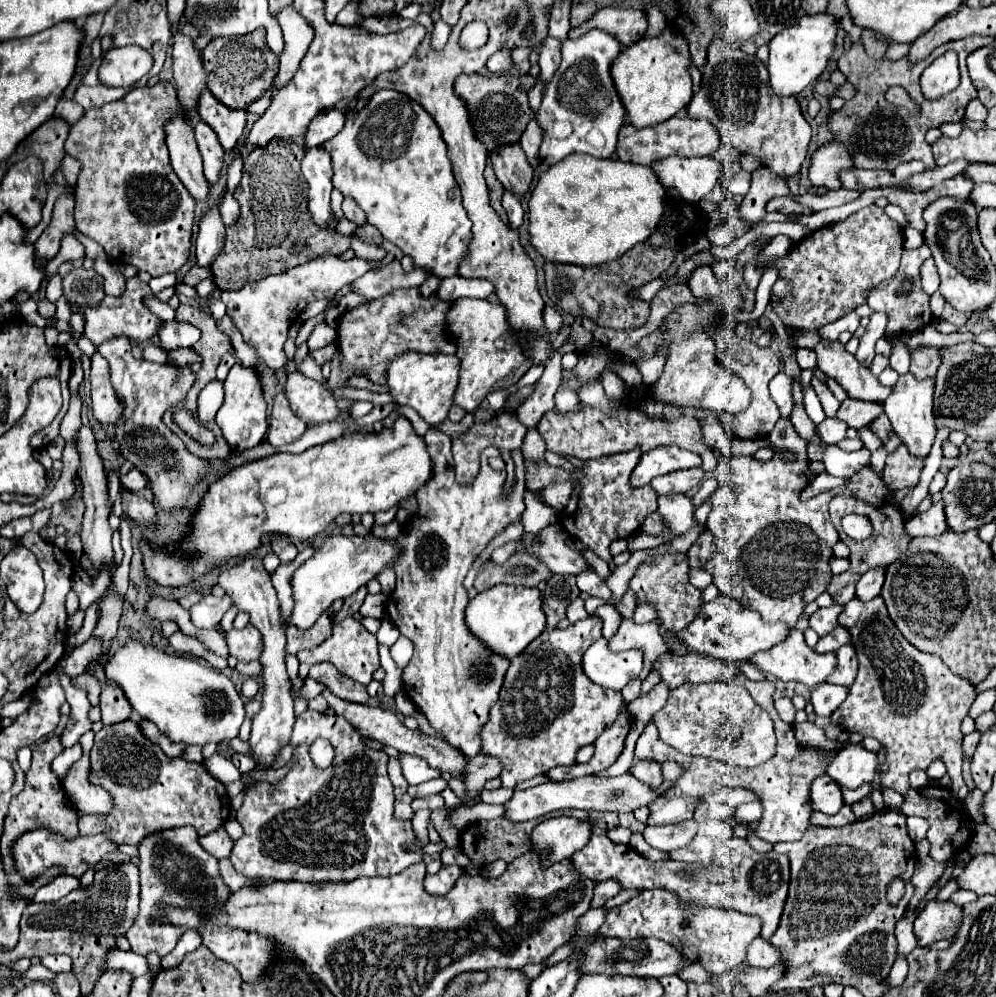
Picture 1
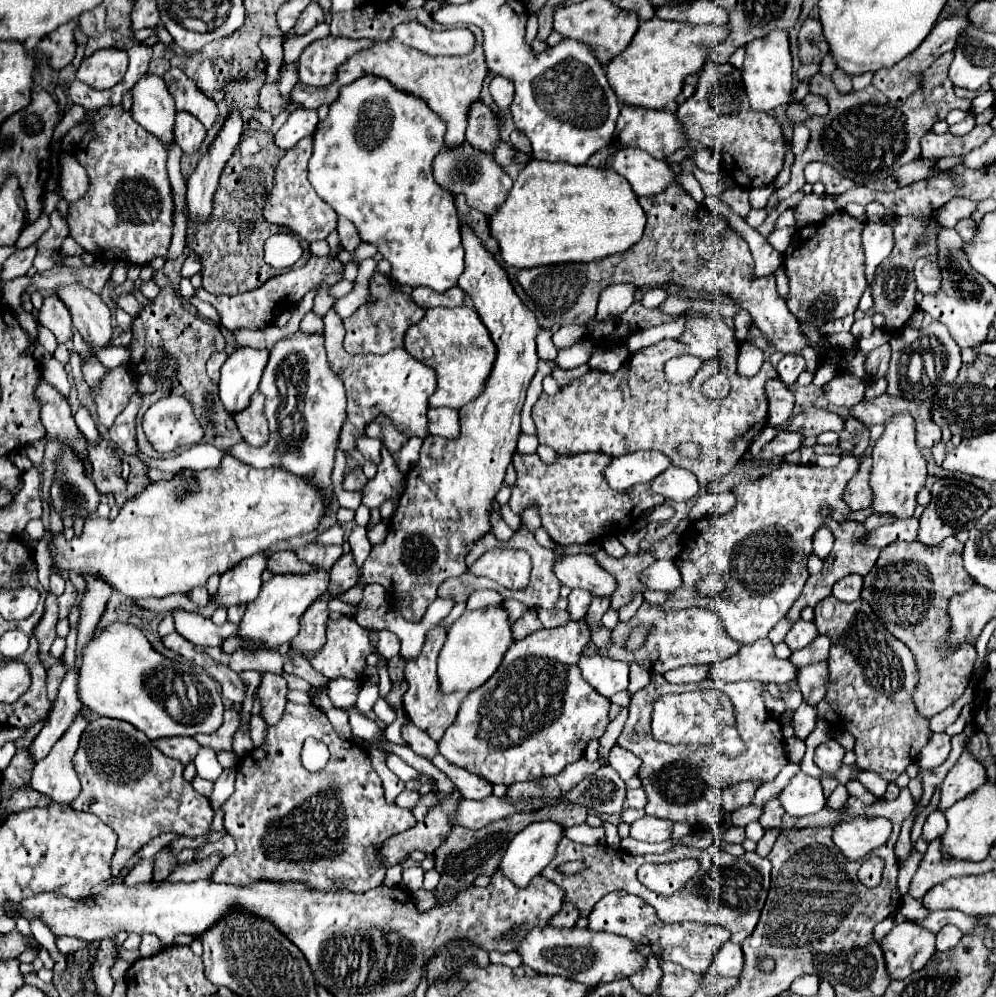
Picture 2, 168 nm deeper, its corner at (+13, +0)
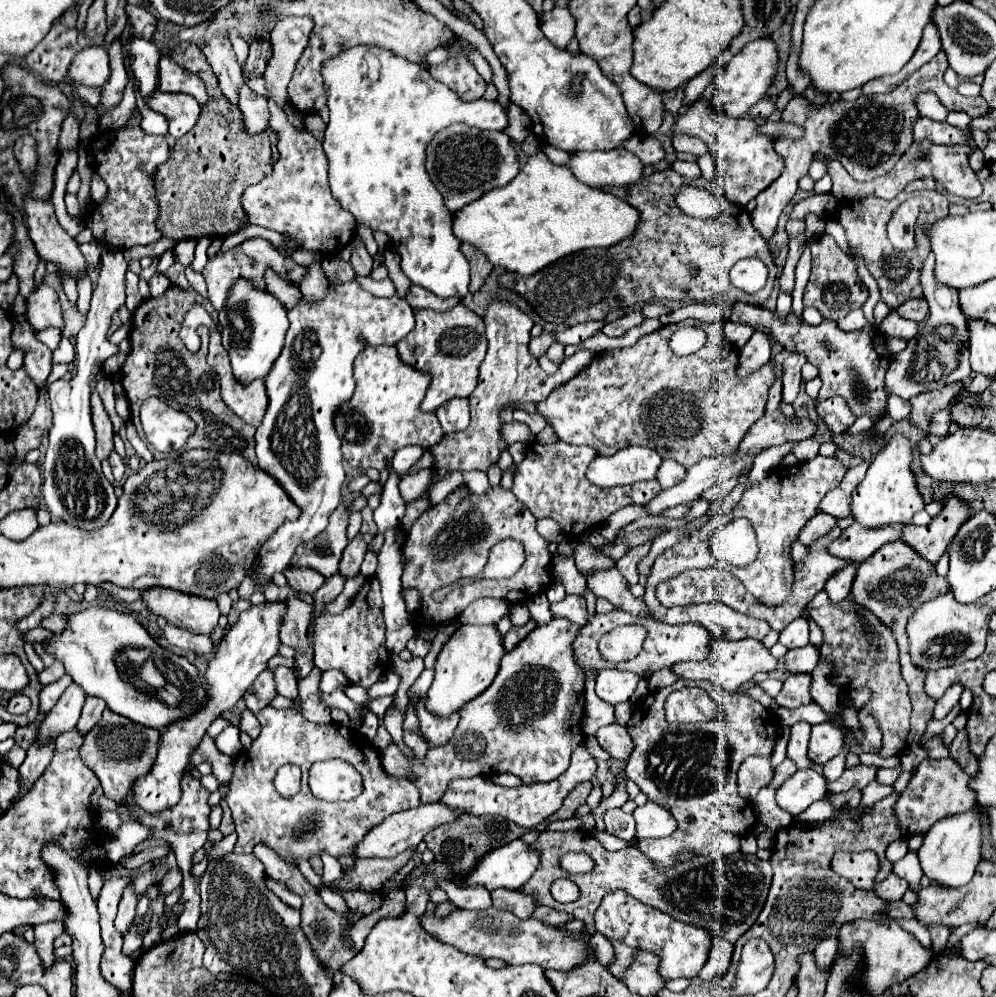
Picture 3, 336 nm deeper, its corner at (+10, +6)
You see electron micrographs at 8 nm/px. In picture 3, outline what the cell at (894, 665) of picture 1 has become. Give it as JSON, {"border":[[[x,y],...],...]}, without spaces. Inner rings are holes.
{"border":[[[819,592],[805,608],[805,616],[811,618],[823,630],[823,646],[821,658],[829,660],[835,666],[835,682],[843,688],[855,690],[861,686],[871,688],[873,700],[865,706],[881,724],[883,730],[883,748],[879,756],[891,758],[901,754],[907,748],[909,736],[909,716],[911,716],[911,702],[907,696],[907,684],[901,676],[899,666],[899,650],[889,634],[889,628],[875,620],[877,616],[869,614],[867,608],[853,604],[853,600],[845,598],[841,602],[827,600],[825,592]]]}

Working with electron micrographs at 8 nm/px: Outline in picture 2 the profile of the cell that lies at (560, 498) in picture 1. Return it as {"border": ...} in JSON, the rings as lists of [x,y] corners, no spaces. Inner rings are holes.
{"border":[[[528,506],[528,508],[520,514],[520,518],[522,518],[522,522],[526,524],[526,528],[528,528],[530,532],[540,526],[540,514],[538,514],[538,508],[534,508],[534,506]]]}

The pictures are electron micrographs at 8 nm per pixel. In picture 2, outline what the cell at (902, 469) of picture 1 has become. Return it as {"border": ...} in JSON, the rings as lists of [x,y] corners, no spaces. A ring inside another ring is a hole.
{"border":[[[864,456],[860,472],[850,480],[846,488],[846,504],[852,510],[862,510],[872,504],[874,492],[870,490],[870,472],[872,472],[872,456]]]}

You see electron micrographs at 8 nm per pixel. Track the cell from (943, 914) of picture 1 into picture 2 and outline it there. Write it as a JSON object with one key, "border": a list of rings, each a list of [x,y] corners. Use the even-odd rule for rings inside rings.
{"border":[[[912,920],[896,924],[880,944],[888,974],[892,978],[906,978],[914,970],[920,970],[936,952],[934,940],[934,932]]]}

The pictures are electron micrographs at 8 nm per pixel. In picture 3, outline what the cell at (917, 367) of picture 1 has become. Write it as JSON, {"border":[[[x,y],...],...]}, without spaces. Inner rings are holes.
{"border":[[[933,254],[927,258],[925,268],[921,272],[923,292],[929,302],[929,318],[921,324],[921,332],[909,340],[907,348],[893,356],[893,368],[889,368],[887,384],[889,390],[903,400],[911,400],[913,396],[937,390],[953,382],[963,382],[969,378],[969,330],[967,320],[957,312],[957,290],[941,288],[941,284],[933,284]]]}

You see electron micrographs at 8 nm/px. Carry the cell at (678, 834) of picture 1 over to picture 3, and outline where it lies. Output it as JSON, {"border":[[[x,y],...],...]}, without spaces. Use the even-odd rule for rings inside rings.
{"border":[[[647,802],[645,806],[637,806],[633,810],[635,820],[635,838],[663,838],[669,836],[677,824],[671,816],[671,812],[663,806],[657,806],[655,802]]]}

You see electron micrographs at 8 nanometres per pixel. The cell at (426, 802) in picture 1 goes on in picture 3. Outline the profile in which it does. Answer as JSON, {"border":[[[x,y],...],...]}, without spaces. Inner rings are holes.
{"border":[[[391,706],[383,718],[383,724],[395,742],[403,742],[403,720],[405,720],[405,716],[397,706]]]}

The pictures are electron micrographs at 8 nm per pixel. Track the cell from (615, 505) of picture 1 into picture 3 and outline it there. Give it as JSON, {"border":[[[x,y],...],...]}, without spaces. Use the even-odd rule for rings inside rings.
{"border":[[[555,442],[549,446],[531,444],[527,448],[525,460],[521,464],[517,464],[517,474],[515,474],[511,492],[517,496],[517,500],[521,500],[531,510],[531,514],[535,518],[553,518],[565,534],[583,534],[587,530],[593,530],[595,526],[603,524],[619,508],[625,508],[629,504],[647,504],[653,496],[657,496],[661,492],[661,486],[655,480],[607,488],[607,490],[599,488],[585,478],[585,454],[597,454],[597,452],[593,452],[593,448],[589,448],[589,446],[573,446],[573,444],[565,444],[565,442]]]}

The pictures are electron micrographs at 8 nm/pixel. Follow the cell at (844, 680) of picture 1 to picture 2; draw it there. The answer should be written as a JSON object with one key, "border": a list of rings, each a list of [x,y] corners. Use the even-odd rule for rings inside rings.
{"border":[[[826,660],[800,668],[798,686],[800,686],[800,692],[804,694],[804,700],[816,706],[826,696],[828,680],[830,680],[830,670],[828,670]]]}

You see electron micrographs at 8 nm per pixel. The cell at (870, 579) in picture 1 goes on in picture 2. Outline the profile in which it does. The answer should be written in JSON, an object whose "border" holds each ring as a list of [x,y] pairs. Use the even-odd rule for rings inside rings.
{"border":[[[850,574],[850,576],[846,576],[834,584],[832,594],[842,602],[854,602],[860,598],[862,586],[864,586],[864,578],[858,574]]]}

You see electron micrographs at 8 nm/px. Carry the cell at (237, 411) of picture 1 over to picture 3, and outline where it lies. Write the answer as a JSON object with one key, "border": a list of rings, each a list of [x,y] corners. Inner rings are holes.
{"border":[[[239,278],[233,282],[225,306],[219,310],[219,332],[223,348],[229,352],[233,376],[241,384],[249,384],[257,378],[265,378],[269,368],[281,354],[285,334],[289,330],[287,308],[263,288],[255,288],[251,280]]]}

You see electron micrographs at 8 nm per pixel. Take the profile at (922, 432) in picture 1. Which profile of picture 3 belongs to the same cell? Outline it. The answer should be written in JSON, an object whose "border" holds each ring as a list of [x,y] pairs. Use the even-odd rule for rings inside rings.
{"border":[[[895,434],[889,438],[887,446],[871,462],[865,480],[853,492],[851,518],[863,528],[881,528],[887,524],[909,524],[913,514],[925,508],[925,502],[915,486],[915,476],[911,472],[911,444],[905,436]]]}

